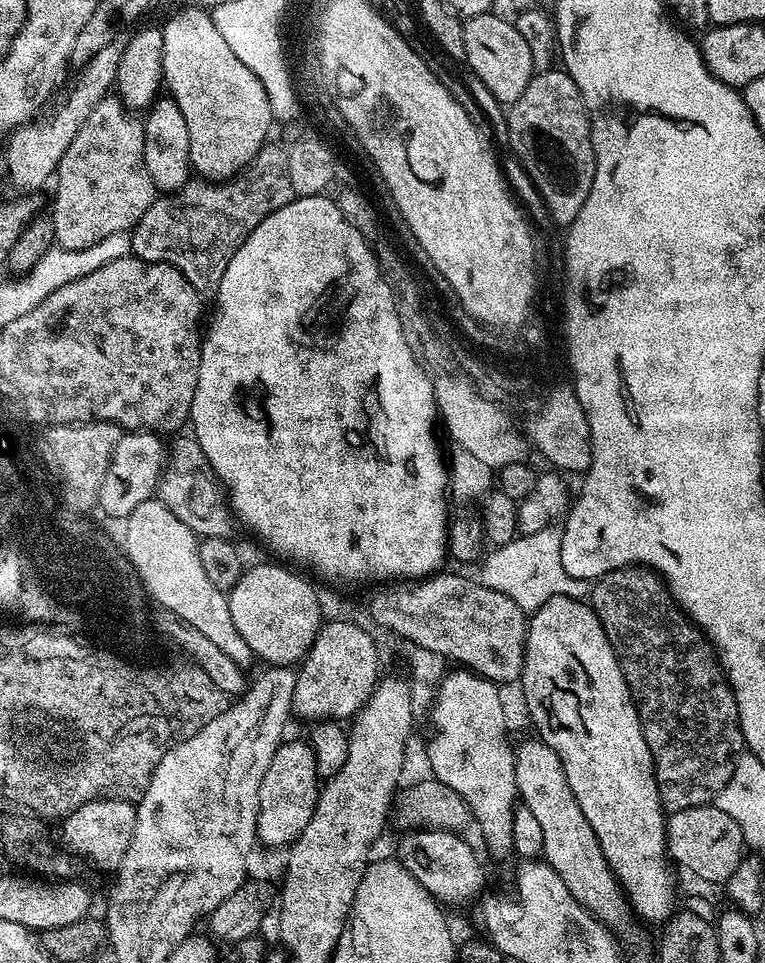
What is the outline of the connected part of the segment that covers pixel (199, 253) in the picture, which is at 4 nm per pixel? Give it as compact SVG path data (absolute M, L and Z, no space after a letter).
M265 146L256 151L256 156L242 171L231 176L229 180L209 182L203 178L190 178L177 192L157 195L153 204L142 214L140 221L132 227L131 255L147 264L169 264L174 266L186 278L190 286L201 298L215 297L218 286L222 282L222 274L226 274L226 266L230 258L250 238L250 234L264 219L286 206L294 198L287 174L285 153L276 148Z

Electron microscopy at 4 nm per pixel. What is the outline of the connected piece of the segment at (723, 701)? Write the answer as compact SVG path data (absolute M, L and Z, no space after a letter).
M625 566L608 572L595 581L590 588L590 603L594 614L598 616L598 622L602 622L602 630L606 630L606 638L610 638L610 646L614 646L614 654L622 666L622 674L626 678L626 686L632 695L632 702L636 705L636 713L640 719L640 725L646 738L646 746L652 755L652 769L656 771L656 785L660 795L660 805L665 813L671 814L678 810L690 810L703 804L711 804L718 794L722 794L722 786L730 782L730 774L734 774L736 759L745 751L744 735L740 729L738 718L738 706L732 693L732 687L728 685L728 679L724 676L724 669L720 667L716 659L716 650L708 637L700 631L700 628L689 618L688 613L680 609L676 599L668 591L663 580L650 568L643 566Z

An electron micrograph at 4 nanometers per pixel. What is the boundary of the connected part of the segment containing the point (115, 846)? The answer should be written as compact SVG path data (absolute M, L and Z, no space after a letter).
M91 800L78 804L69 816L63 817L59 825L60 840L65 848L63 851L73 857L81 856L100 868L116 870L130 846L135 816L135 807L126 800Z

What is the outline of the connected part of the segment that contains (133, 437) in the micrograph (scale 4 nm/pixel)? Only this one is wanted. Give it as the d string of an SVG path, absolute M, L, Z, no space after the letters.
M125 431L120 441L114 446L114 454L110 458L110 466L106 470L106 478L102 478L99 511L114 519L123 521L142 502L153 499L160 486L160 476L166 463L166 444L154 432Z

